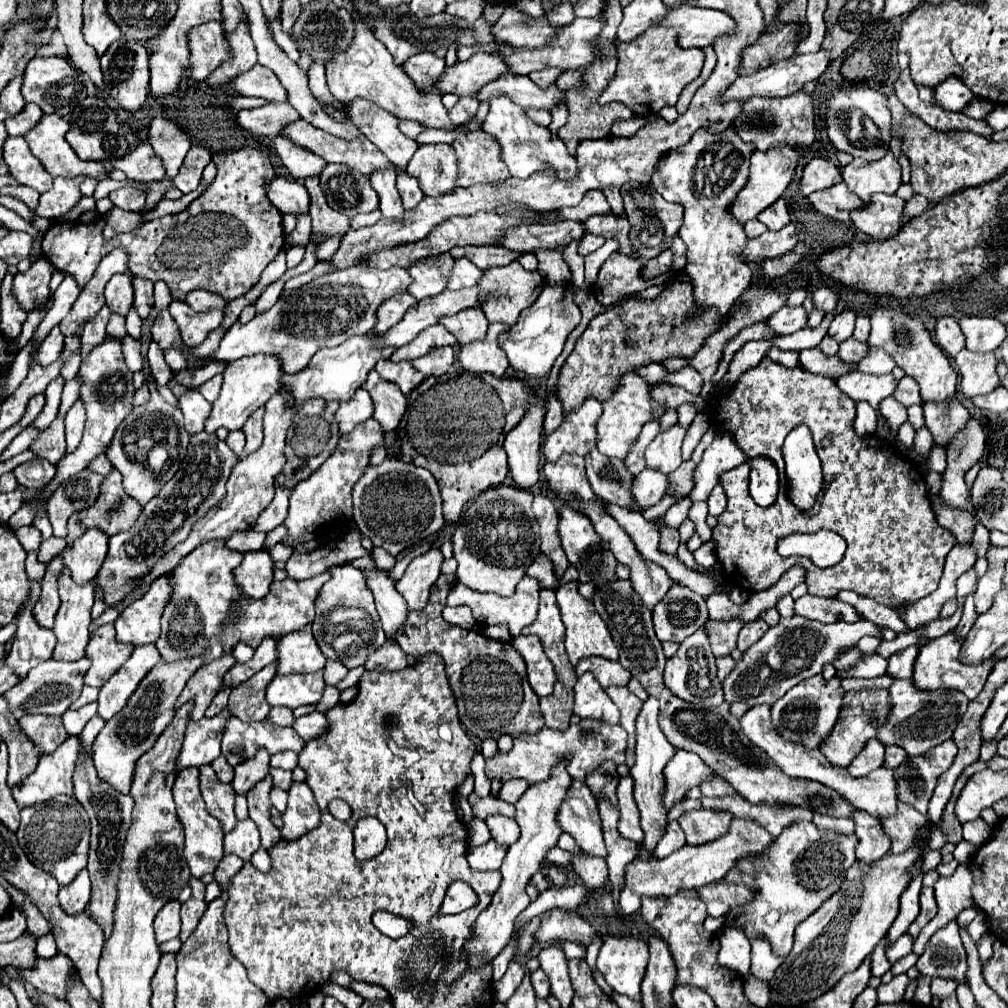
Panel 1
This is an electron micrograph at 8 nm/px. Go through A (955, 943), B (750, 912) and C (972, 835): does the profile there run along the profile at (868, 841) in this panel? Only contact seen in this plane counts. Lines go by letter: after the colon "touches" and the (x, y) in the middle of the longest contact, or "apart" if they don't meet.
A: apart
B: touches (856, 845)
C: apart

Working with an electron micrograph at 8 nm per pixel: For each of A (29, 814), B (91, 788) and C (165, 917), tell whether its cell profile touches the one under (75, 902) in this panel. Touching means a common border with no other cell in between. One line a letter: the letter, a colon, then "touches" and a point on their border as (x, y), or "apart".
A: touches (73, 878)
B: touches (90, 888)
C: apart

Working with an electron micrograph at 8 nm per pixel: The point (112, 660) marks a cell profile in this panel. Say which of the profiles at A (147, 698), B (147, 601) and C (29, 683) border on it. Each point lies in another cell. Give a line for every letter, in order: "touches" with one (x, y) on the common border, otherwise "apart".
A: apart
B: touches (117, 640)
C: touches (88, 669)

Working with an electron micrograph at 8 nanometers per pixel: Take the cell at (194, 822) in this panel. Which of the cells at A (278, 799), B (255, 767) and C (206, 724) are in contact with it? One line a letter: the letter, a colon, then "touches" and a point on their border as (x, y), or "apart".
A: apart
B: apart
C: touches (188, 766)

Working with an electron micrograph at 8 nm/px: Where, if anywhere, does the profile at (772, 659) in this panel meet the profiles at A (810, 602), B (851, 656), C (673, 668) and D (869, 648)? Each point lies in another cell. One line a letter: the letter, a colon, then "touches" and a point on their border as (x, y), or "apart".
A: touches (826, 623)
B: touches (842, 652)
C: touches (723, 692)
D: touches (863, 636)

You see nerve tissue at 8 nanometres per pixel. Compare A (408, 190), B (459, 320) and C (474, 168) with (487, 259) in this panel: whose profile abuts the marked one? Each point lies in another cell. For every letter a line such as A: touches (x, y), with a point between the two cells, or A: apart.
A: apart
B: apart
C: apart

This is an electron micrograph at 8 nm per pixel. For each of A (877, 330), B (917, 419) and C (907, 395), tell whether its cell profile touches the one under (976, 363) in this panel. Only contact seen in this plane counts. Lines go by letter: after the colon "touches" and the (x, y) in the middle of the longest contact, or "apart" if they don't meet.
A: touches (957, 374)
B: apart
C: apart

